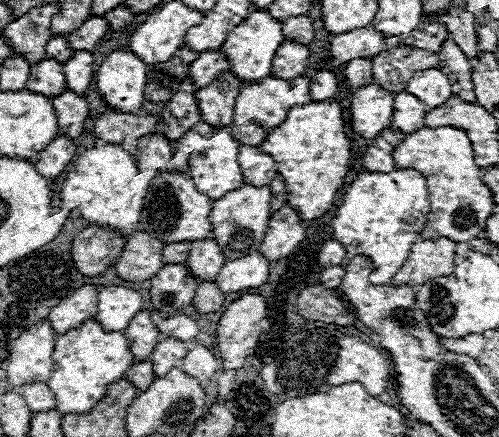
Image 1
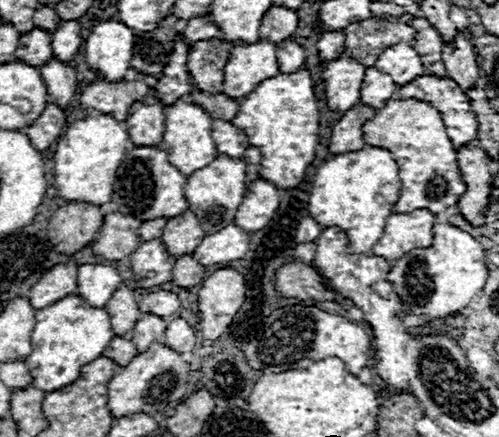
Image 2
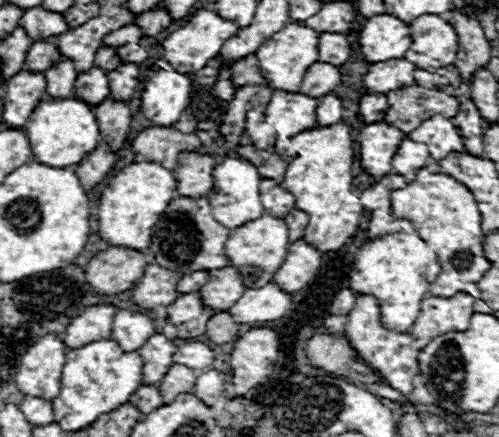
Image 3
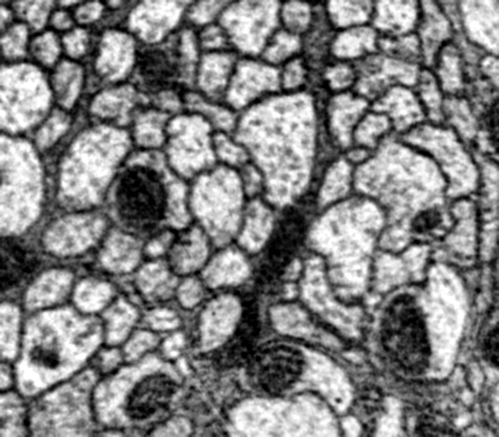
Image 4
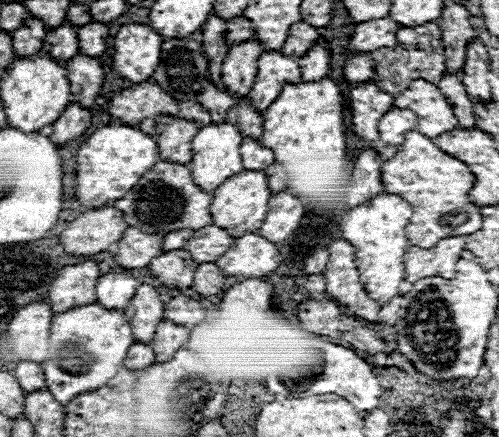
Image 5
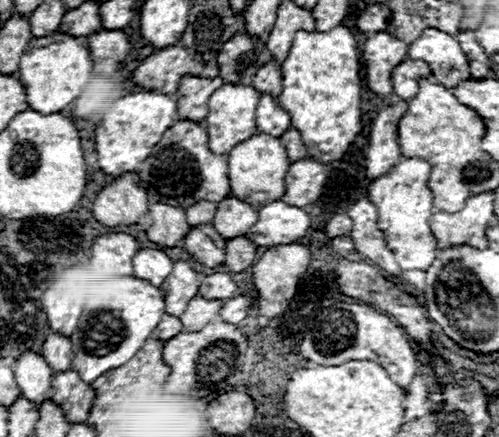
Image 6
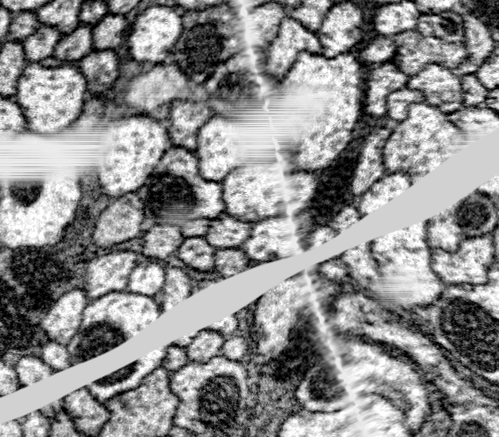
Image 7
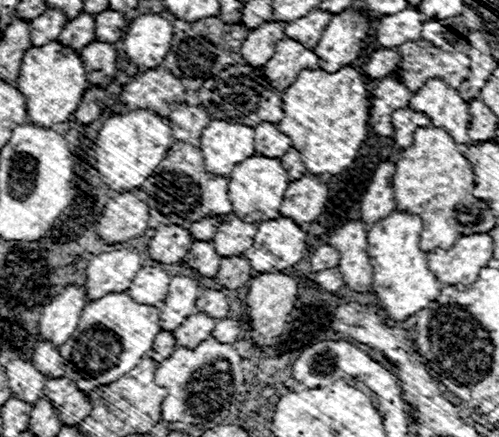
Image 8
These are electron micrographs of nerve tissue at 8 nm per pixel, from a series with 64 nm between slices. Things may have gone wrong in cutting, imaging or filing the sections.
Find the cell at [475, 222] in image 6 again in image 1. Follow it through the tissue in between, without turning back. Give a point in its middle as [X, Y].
[432, 258]

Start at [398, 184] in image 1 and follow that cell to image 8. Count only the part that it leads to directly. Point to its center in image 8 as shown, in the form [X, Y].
[401, 280]

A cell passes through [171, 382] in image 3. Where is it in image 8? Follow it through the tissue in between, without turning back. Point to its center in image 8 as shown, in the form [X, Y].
[199, 327]

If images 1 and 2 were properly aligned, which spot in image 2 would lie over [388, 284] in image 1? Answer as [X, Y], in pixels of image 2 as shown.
[364, 258]

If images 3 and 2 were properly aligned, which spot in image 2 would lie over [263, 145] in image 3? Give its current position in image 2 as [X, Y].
[211, 82]

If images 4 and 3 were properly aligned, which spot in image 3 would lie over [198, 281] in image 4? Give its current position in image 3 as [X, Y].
[232, 311]

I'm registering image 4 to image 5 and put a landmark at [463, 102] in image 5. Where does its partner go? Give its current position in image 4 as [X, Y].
[436, 106]

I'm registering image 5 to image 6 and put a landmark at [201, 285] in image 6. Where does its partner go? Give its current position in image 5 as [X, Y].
[170, 302]

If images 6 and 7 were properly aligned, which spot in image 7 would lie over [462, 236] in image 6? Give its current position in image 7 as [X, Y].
[463, 276]

